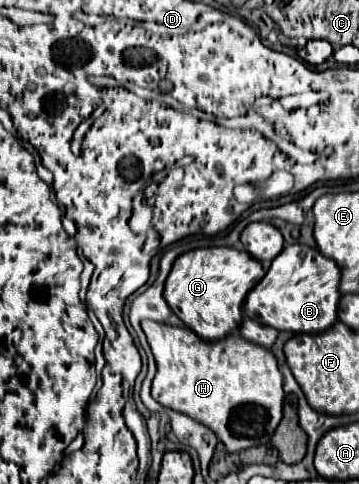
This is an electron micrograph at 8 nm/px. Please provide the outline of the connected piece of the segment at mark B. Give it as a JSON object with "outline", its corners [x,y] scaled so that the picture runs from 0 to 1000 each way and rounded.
{"outline":[[[833,502],[799,506],[755,543],[738,572],[699,597],[677,643],[772,684],[894,688],[939,663],[939,626],[950,614],[944,576],[944,552],[883,514]]]}

